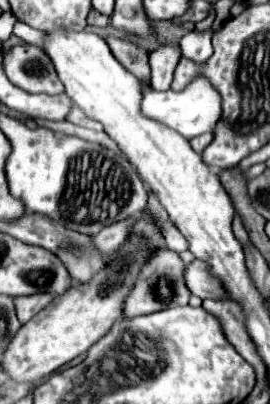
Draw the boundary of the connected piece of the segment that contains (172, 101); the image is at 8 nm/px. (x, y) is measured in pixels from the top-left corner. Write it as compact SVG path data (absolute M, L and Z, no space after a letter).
M196 76L182 92L176 94L170 94L170 90L168 92L148 90L142 100L142 110L146 116L174 128L176 132L190 140L204 132L214 132L218 120L222 118L222 98L204 76Z

